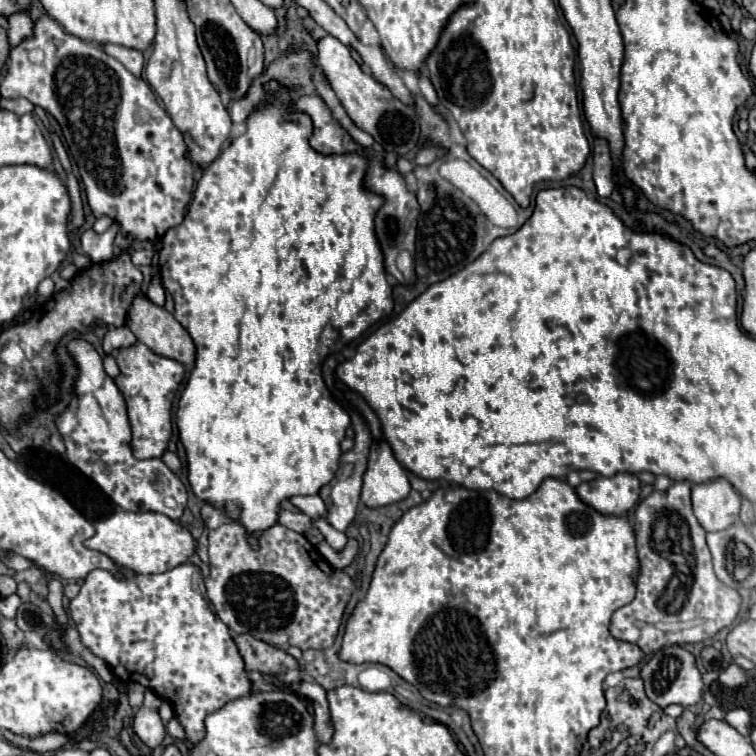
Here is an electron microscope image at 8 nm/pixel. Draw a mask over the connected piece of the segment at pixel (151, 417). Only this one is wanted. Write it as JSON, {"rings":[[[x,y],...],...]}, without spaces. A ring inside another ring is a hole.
{"rings":[[[135,343],[131,347],[119,349],[117,355],[117,365],[119,365],[119,375],[115,377],[115,385],[125,397],[127,403],[127,415],[131,423],[131,451],[135,459],[153,459],[153,457],[163,457],[167,451],[167,445],[173,437],[173,425],[171,425],[171,405],[173,397],[179,389],[179,383],[183,381],[183,365],[161,357],[153,353],[147,345]]]}

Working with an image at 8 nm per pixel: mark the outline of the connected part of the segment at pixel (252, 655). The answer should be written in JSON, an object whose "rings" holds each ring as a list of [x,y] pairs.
{"rings":[[[247,633],[237,635],[235,643],[245,661],[247,671],[261,671],[275,675],[285,685],[301,681],[299,663],[283,649],[267,645],[265,641],[259,641],[255,637],[247,637]]]}

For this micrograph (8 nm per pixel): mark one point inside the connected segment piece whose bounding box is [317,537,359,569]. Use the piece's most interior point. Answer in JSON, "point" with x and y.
{"point":[338,559]}

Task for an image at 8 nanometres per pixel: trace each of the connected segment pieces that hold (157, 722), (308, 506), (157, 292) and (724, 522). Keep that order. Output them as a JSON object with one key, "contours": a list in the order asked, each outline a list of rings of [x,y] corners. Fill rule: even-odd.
{"contours":[[[[145,691],[145,703],[143,707],[137,711],[137,715],[133,717],[133,731],[137,733],[137,737],[149,747],[155,749],[161,745],[161,741],[165,739],[165,727],[163,721],[157,713],[159,705],[163,701],[153,693],[153,691]]],[[[319,495],[315,497],[289,497],[289,501],[303,513],[307,513],[311,519],[317,519],[319,515],[325,515],[325,503]]],[[[153,279],[153,281],[151,281],[145,297],[147,297],[151,303],[155,303],[155,305],[161,305],[161,307],[165,305],[165,291],[163,291],[159,279]]],[[[727,479],[695,483],[691,489],[693,511],[705,531],[721,531],[739,521],[741,495]]]]}

